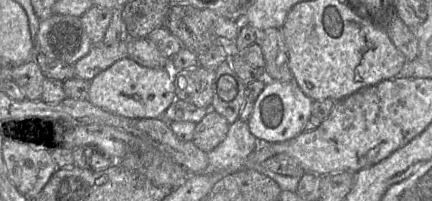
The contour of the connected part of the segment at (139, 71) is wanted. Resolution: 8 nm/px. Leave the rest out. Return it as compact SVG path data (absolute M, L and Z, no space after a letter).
M126 57L114 62L91 81L87 100L106 111L126 118L162 118L166 109L178 99L171 68L144 67Z

